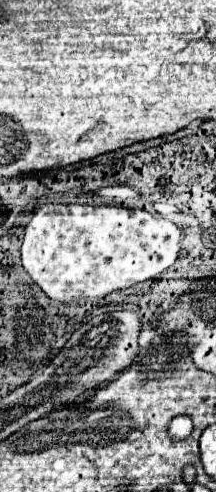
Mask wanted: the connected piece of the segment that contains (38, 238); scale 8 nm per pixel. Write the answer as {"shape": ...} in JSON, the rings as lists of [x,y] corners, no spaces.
{"shape":[[[48,203],[34,211],[34,217],[26,225],[20,251],[22,251],[24,269],[50,299],[62,301],[62,303],[80,303],[80,301],[102,299],[112,291],[126,289],[136,283],[154,279],[162,271],[170,269],[178,259],[182,239],[184,239],[184,231],[178,225],[166,219],[156,219],[144,209]]]}

